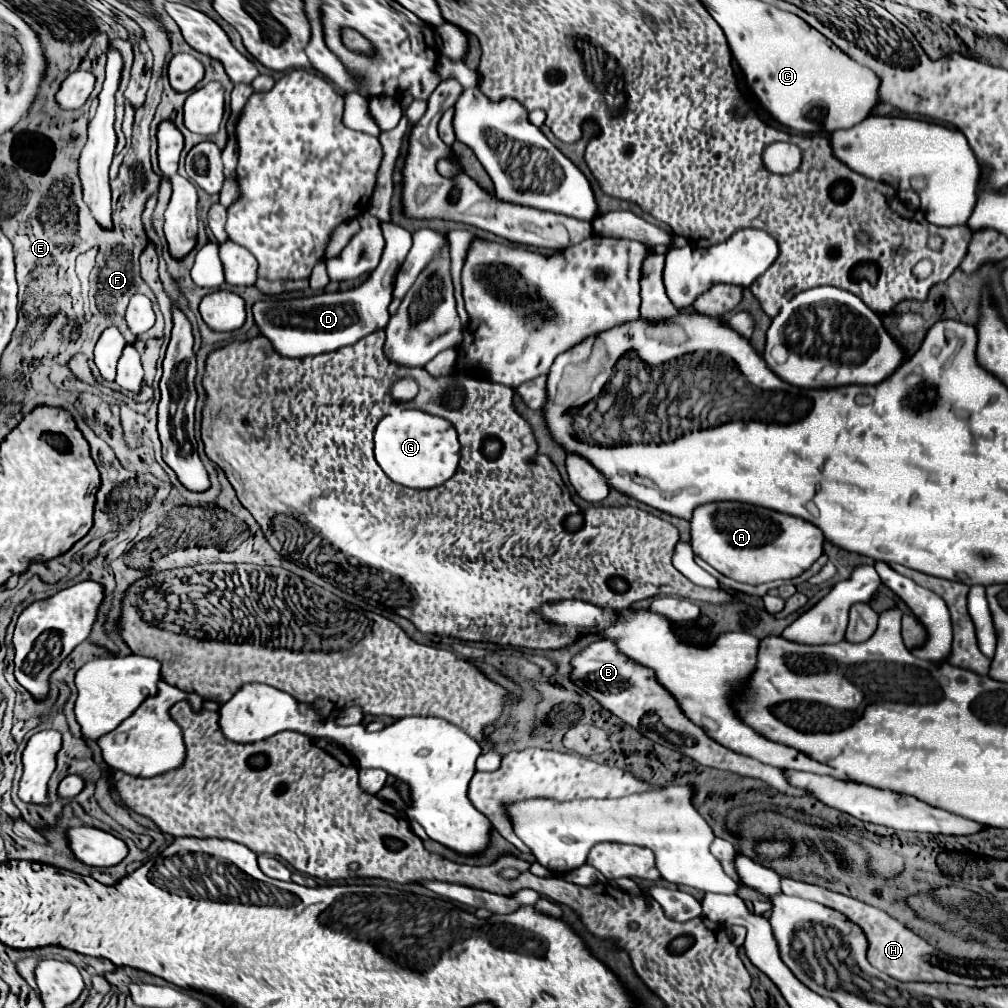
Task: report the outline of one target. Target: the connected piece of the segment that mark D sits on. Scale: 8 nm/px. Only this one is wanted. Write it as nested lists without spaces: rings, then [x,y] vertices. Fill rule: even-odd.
[[[382,224],[386,248],[378,270],[374,270],[360,286],[344,292],[322,292],[304,298],[268,298],[260,300],[252,306],[254,322],[260,332],[270,340],[274,352],[282,358],[306,358],[318,356],[326,352],[334,352],[342,346],[350,346],[358,342],[358,338],[370,334],[370,330],[378,330],[386,326],[388,304],[392,302],[394,278],[412,246],[412,234],[396,224]]]

